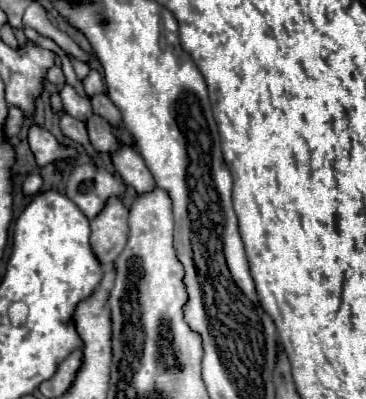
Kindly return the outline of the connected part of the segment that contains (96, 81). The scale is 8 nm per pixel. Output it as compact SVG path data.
M91 70L91 74L85 78L85 94L91 98L95 94L103 94L105 92L105 84L103 78L97 70Z

